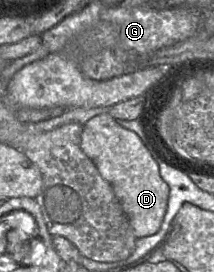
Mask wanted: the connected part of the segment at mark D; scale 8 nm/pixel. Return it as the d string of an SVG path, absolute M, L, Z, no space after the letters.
M103 113L83 125L81 149L111 185L134 235L139 238L157 233L167 211L170 189L160 175L157 161L140 137L122 127L108 113Z

